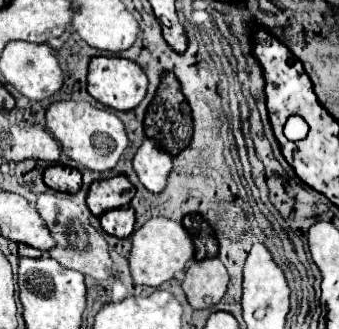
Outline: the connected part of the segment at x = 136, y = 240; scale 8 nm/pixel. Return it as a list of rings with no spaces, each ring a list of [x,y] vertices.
[[[154,217],[146,221],[140,229],[134,231],[132,235],[132,251],[130,251],[130,273],[134,277],[134,283],[138,285],[148,285],[148,287],[160,287],[162,283],[174,279],[180,271],[186,269],[186,263],[194,259],[194,243],[188,233],[192,221],[200,217],[184,217],[182,227],[176,221],[164,219],[164,217]]]

